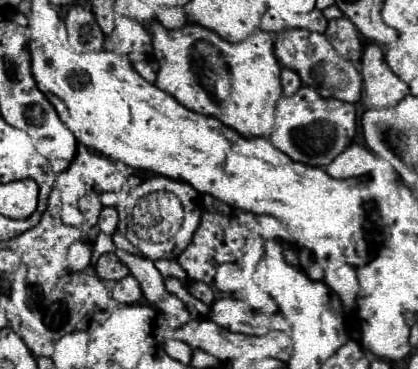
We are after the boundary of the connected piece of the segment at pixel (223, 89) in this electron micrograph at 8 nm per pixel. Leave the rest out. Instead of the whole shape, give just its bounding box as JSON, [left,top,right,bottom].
[143,18,281,136]

